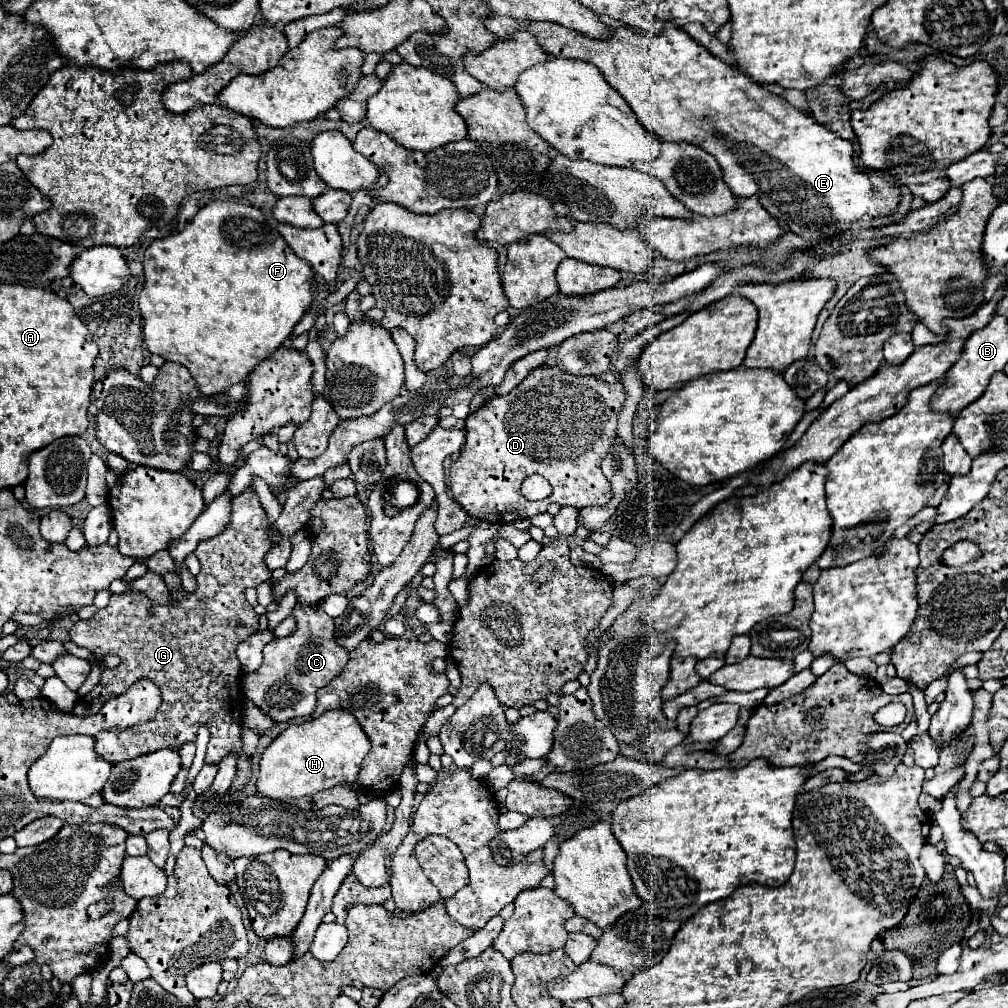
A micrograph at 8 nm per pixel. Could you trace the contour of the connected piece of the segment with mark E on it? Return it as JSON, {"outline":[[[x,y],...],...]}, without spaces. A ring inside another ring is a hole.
{"outline":[[[532,21],[526,25],[526,31],[530,31],[552,57],[572,57],[596,65],[648,131],[662,141],[686,141],[708,151],[720,163],[724,181],[736,197],[756,195],[772,217],[812,243],[848,229],[856,219],[888,215],[898,207],[900,191],[872,191],[870,177],[858,171],[852,161],[854,149],[850,141],[840,139],[834,131],[816,123],[810,113],[802,113],[766,85],[752,81],[740,69],[702,49],[684,29],[672,25],[672,21],[664,21],[662,31],[654,37],[642,29],[622,25],[610,27],[608,39],[592,39],[552,21]]]}

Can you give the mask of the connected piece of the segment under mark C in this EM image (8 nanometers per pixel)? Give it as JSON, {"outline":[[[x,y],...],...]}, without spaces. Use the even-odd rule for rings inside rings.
{"outline":[[[296,605],[292,617],[298,627],[290,637],[272,639],[264,647],[262,665],[246,675],[246,697],[262,709],[272,721],[290,721],[294,717],[312,715],[316,707],[316,691],[326,687],[346,665],[348,649],[336,643],[334,619],[330,619],[320,605]]]}

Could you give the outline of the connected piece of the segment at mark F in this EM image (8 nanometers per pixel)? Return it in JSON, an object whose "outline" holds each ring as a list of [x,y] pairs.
{"outline":[[[210,201],[204,207],[200,207],[200,211],[194,215],[192,221],[186,223],[186,227],[182,231],[174,231],[162,239],[152,241],[148,245],[148,249],[144,251],[144,289],[140,293],[140,315],[144,319],[146,347],[150,353],[158,353],[166,361],[184,365],[192,373],[192,377],[198,383],[198,389],[204,395],[226,391],[230,385],[248,377],[250,369],[254,369],[254,365],[258,365],[258,361],[264,361],[266,357],[270,357],[270,353],[274,353],[284,343],[284,339],[292,333],[294,325],[300,321],[300,317],[312,303],[312,289],[310,289],[312,279],[314,279],[312,267],[294,255],[294,251],[286,245],[282,235],[266,221],[266,217],[260,209],[242,205],[236,201]]]}

